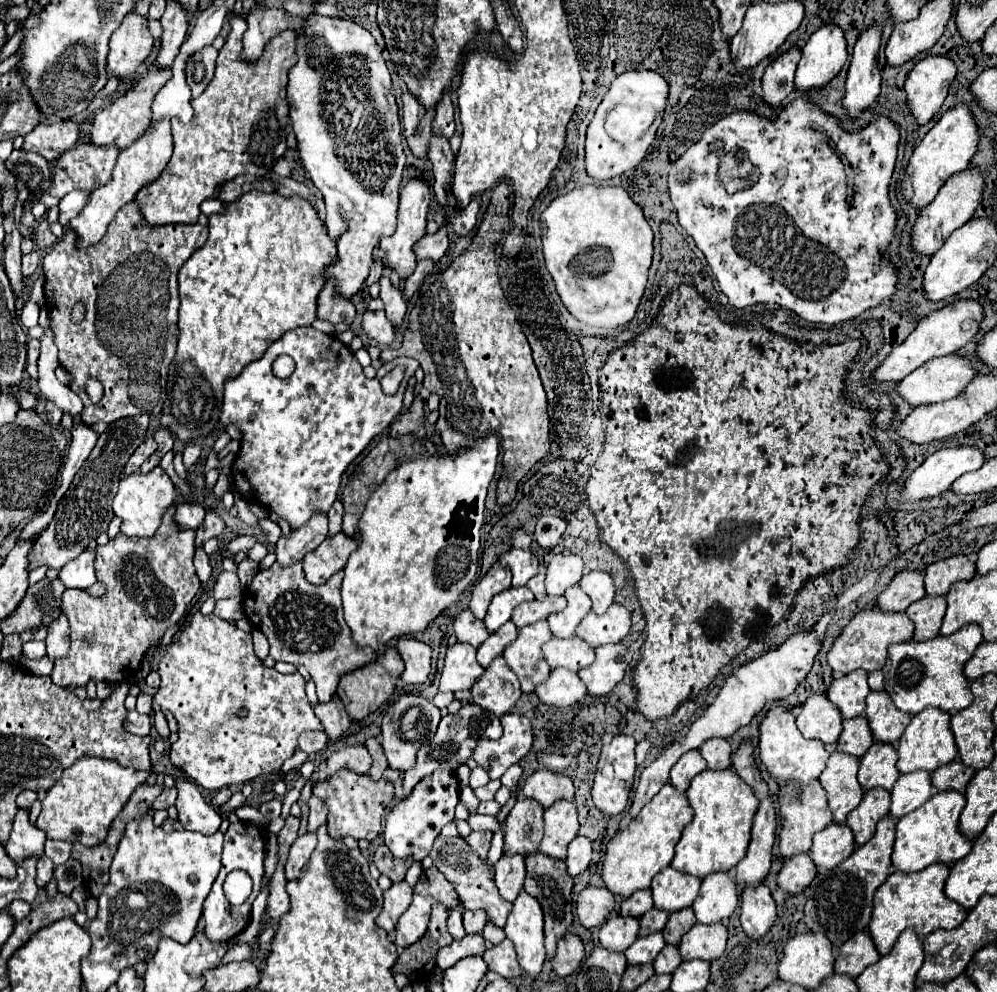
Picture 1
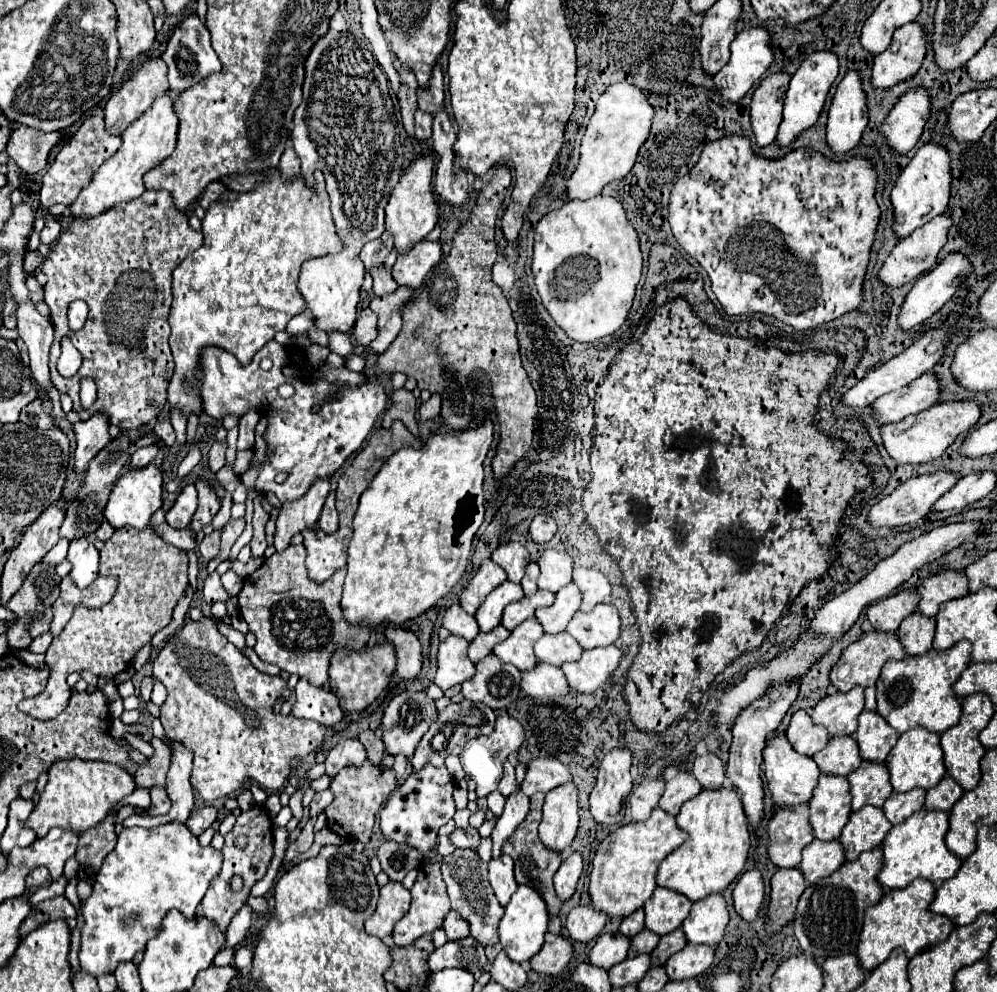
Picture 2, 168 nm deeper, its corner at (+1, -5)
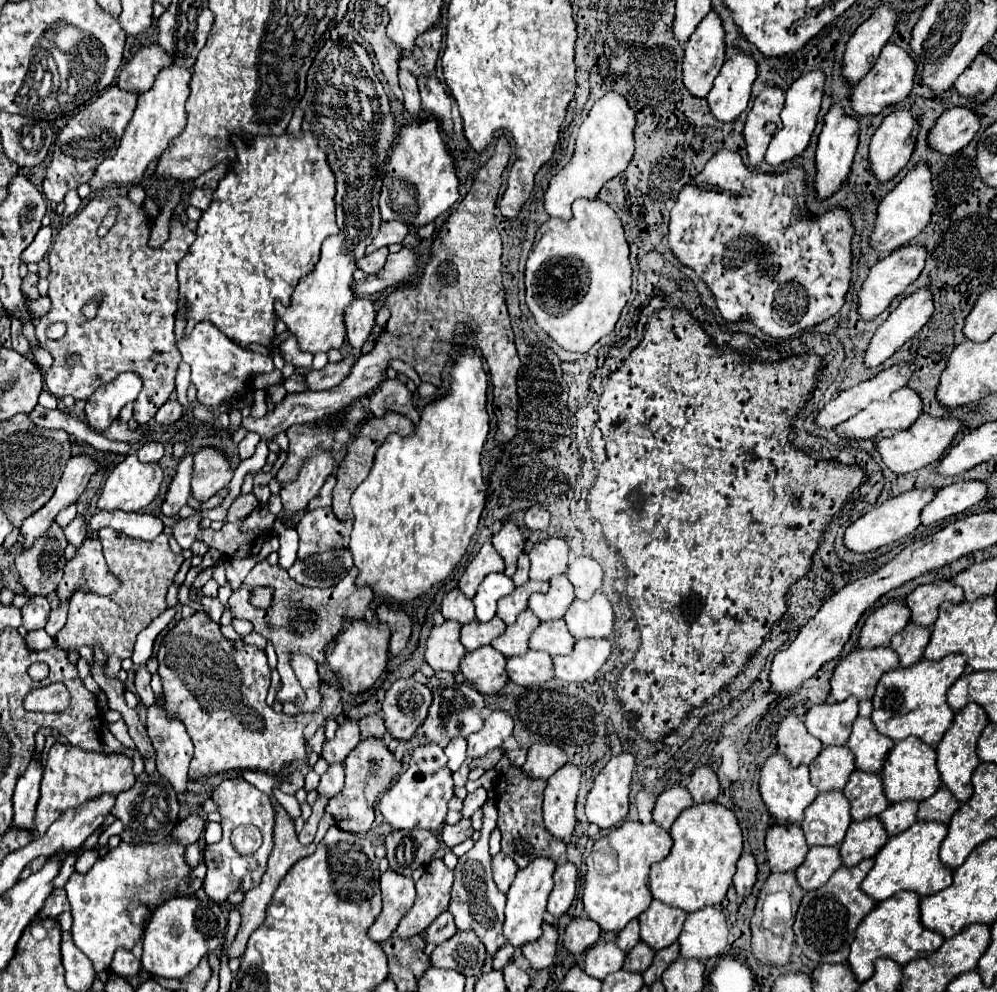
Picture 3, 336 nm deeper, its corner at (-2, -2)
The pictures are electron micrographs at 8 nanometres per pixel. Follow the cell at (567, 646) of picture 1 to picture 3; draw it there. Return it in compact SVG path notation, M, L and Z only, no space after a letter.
M563 619L539 623L539 627L529 637L529 649L547 651L551 657L569 655L571 645L575 645L575 639L567 631L567 625Z

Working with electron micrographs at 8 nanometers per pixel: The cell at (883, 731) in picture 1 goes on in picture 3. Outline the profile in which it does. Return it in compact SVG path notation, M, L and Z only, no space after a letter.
M857 717L853 723L853 731L847 739L847 747L855 757L855 767L867 773L881 771L883 759L887 759L893 745L895 743L891 743L891 739L883 739L883 735L875 731L875 725L869 717Z

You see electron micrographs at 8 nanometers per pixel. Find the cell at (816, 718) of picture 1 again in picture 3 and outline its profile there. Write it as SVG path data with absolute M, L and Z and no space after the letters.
M789 715L779 723L775 737L777 737L777 749L787 757L791 767L809 765L823 747L815 737L807 735L803 719L795 715Z

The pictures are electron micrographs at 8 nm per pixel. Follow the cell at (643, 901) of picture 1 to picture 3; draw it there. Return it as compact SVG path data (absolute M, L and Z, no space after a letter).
M633 919L619 935L617 935L617 947L625 953L629 953L639 943L639 921Z

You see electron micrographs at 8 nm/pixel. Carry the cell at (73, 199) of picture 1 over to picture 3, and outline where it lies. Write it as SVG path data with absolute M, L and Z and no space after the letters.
M41 227L37 237L33 239L33 243L27 247L27 251L21 253L21 263L25 263L25 265L39 263L51 247L51 237L53 237L53 229L51 227Z

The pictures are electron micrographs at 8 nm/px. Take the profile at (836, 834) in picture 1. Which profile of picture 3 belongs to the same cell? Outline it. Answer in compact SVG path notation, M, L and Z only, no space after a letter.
M811 847L803 865L795 871L797 883L805 891L817 889L825 885L841 865L843 863L837 847Z

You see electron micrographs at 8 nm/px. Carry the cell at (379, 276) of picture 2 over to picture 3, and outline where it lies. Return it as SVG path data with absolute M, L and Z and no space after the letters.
M381 247L381 249L377 249L377 251L373 251L373 253L365 255L365 257L361 257L357 261L357 267L363 269L365 273L375 273L375 271L379 271L383 267L385 259L387 259L387 247Z

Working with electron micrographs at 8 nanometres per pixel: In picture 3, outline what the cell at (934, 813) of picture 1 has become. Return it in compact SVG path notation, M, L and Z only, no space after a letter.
M913 823L907 831L889 837L885 847L877 853L875 865L861 883L861 891L875 901L885 901L899 891L915 891L919 897L935 895L953 881L953 871L939 861L939 847L947 835L943 823Z

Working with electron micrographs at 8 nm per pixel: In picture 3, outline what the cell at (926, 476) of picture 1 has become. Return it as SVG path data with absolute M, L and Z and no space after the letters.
M913 489L913 491L901 493L899 497L893 497L893 499L885 501L881 507L871 509L863 517L859 517L853 525L847 527L845 537L843 537L845 547L849 551L853 551L853 553L869 553L869 551L875 551L879 547L891 545L891 543L911 535L919 527L919 515L921 515L923 507L933 497L935 497L935 489Z

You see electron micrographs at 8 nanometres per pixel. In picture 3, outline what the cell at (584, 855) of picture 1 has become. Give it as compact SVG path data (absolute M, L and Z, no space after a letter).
M561 863L553 875L555 879L555 887L549 895L549 905L547 911L559 919L563 913L567 913L567 909L571 907L575 893L577 893L577 869L573 863Z

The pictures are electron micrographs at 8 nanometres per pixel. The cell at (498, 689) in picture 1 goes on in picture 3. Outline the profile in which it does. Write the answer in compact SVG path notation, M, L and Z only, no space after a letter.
M483 645L475 651L465 653L459 669L479 693L491 695L499 693L507 683L507 673L503 673L503 661L505 657L499 655L499 651L495 651L491 645Z

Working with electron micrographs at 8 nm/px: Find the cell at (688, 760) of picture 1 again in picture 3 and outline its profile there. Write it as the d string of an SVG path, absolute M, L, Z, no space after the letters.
M681 785L669 787L655 801L653 823L659 825L661 829L669 831L673 821L681 815L681 811L685 811L691 805L693 805L693 799L685 787L681 787Z

